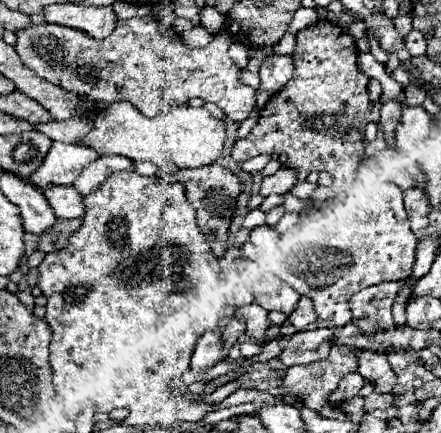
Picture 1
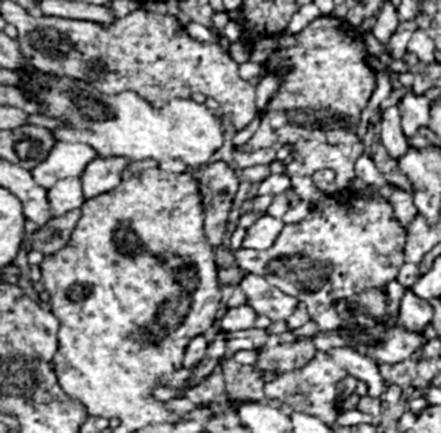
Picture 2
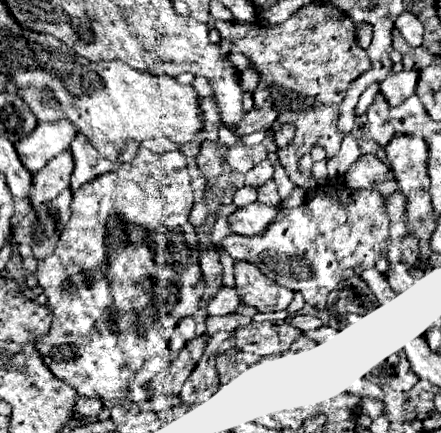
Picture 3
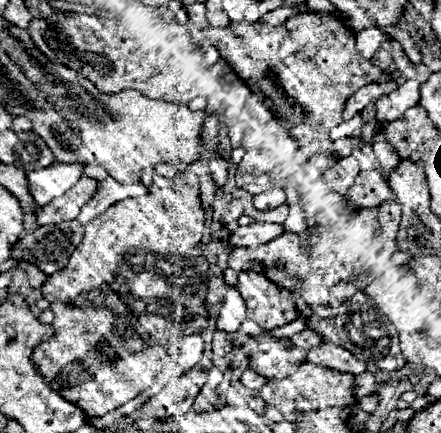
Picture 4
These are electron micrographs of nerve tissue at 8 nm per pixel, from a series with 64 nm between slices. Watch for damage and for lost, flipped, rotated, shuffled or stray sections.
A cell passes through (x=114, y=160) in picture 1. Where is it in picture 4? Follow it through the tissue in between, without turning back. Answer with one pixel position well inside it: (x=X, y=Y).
(x=109, y=192)

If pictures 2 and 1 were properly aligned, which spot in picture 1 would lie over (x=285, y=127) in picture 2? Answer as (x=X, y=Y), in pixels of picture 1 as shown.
(x=279, y=131)

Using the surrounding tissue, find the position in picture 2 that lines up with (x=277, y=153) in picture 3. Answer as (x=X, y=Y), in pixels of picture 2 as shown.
(x=285, y=170)

